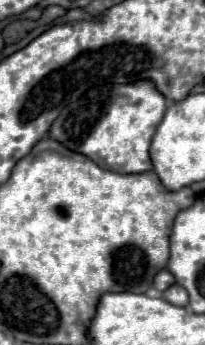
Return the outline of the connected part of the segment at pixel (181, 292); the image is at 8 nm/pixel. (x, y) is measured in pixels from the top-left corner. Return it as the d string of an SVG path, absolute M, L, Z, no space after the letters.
M172 284L168 290L164 290L162 298L168 300L170 304L172 304L172 302L188 302L188 292L186 292L182 286Z

